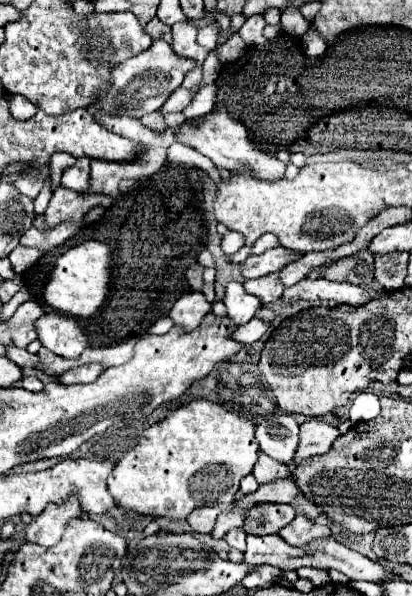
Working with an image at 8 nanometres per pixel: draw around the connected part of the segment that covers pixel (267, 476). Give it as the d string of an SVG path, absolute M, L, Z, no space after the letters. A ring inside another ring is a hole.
M259 452L259 460L253 468L253 476L257 478L259 484L265 484L265 482L273 482L277 478L285 478L285 476L291 476L291 470L287 464L279 462L279 460L273 460L271 456Z

